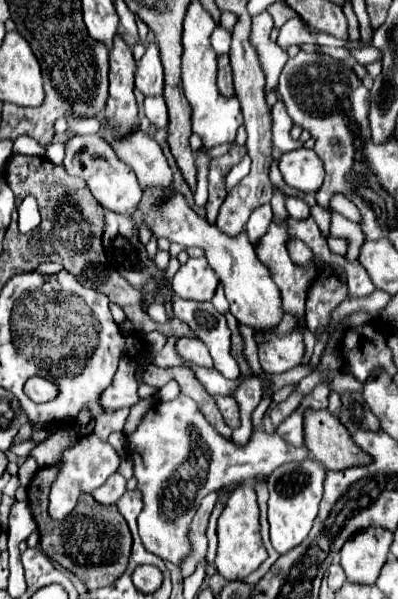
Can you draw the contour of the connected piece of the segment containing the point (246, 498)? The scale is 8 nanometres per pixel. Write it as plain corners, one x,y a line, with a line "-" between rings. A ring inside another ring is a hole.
251,481
241,483
229,497
223,513
217,519
217,537
219,537
219,549
217,549
215,567
229,581
245,579
255,569
259,569
259,565
267,559
267,551
263,547
259,533
259,505

